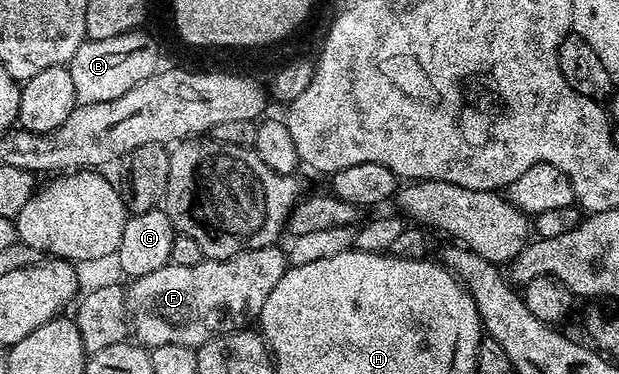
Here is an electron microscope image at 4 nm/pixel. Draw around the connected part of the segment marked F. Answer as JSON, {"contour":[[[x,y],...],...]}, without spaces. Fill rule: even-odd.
{"contour":[[[257,248],[227,260],[203,258],[196,266],[169,263],[152,274],[131,279],[124,299],[133,339],[147,349],[171,344],[197,350],[219,333],[245,329],[249,320],[261,317],[268,294],[284,278],[288,256],[280,249]]]}

